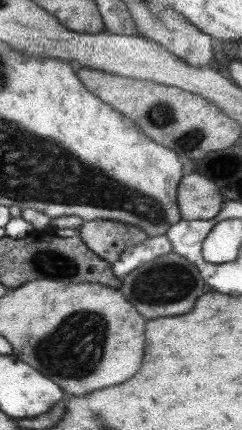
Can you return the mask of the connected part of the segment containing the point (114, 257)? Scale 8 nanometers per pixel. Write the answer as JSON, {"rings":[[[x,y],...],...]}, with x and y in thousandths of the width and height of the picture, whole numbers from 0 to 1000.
{"rings":[[[455,509],[343,516],[322,549],[368,584],[450,614],[483,607],[521,574],[566,570],[607,553],[574,530]]]}

